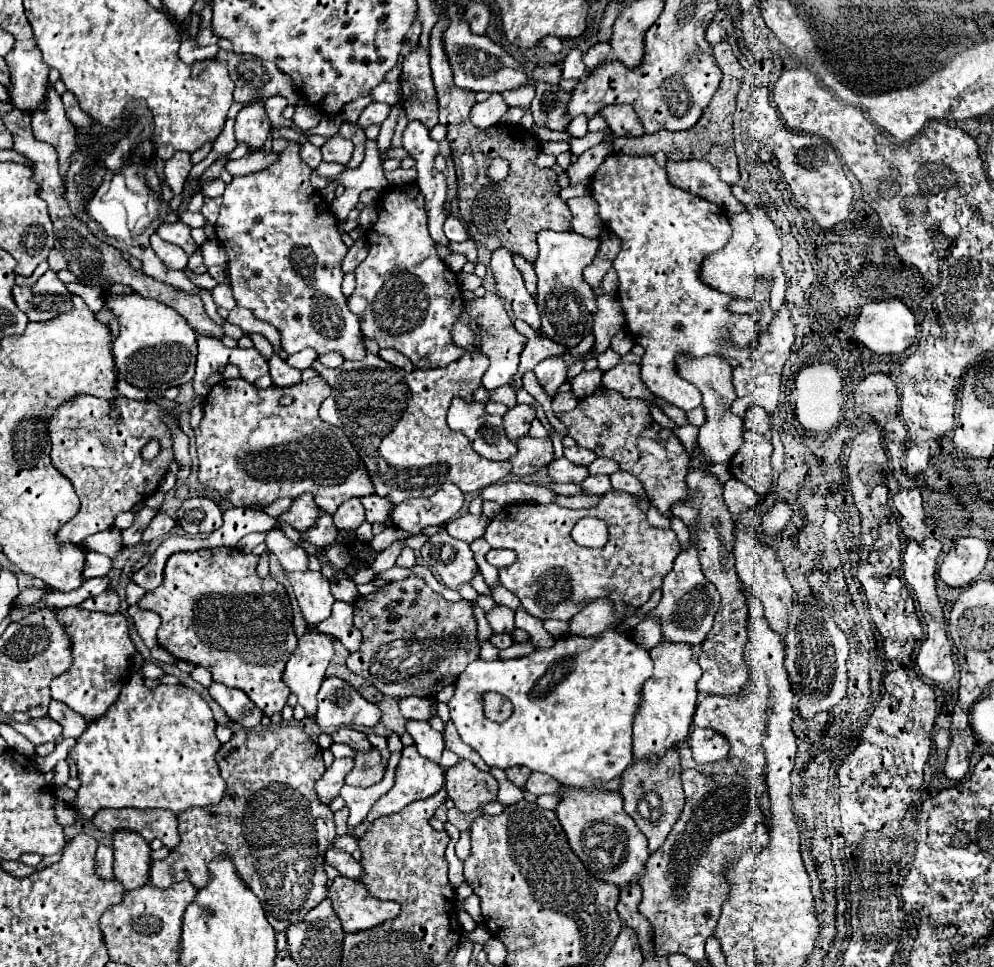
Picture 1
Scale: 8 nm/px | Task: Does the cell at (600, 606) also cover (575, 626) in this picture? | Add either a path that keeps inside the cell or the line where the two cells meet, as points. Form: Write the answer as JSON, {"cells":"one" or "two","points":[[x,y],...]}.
{"cells":"one","points":[[591,622]]}

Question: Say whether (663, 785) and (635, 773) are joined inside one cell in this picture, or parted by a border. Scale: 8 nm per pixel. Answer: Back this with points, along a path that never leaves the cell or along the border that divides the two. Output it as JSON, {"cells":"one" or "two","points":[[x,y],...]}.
{"cells":"one","points":[[648,783]]}

